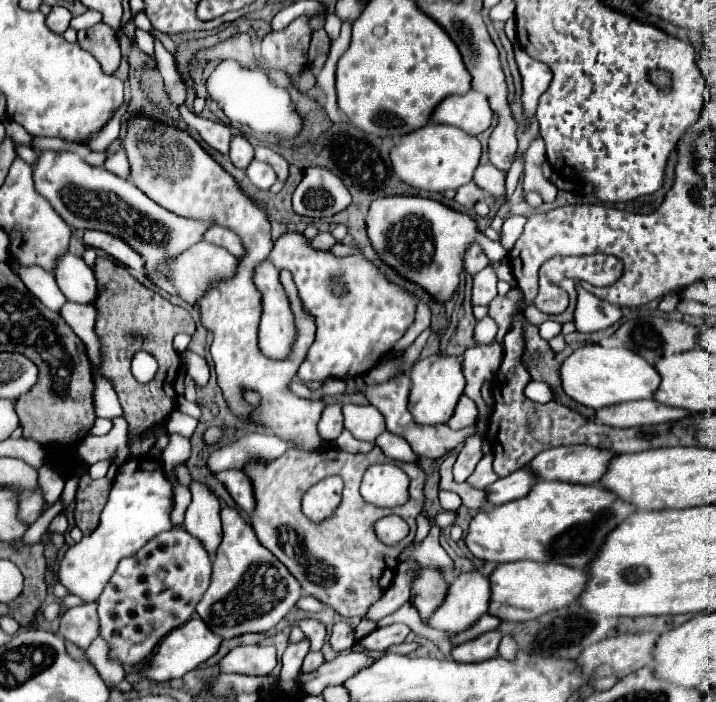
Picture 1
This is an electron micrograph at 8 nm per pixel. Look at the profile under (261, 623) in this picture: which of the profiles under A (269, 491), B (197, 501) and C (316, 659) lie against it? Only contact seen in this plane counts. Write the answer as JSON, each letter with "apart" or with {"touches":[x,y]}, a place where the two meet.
{"A":{"touches":[275,555]},"B":{"touches":[221,532]},"C":"apart"}

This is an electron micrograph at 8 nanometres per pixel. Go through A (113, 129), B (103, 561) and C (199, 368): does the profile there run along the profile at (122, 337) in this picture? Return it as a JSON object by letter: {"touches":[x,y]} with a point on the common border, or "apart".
{"A":"apart","B":{"touches":[140,456]},"C":{"touches":[180,361]}}

